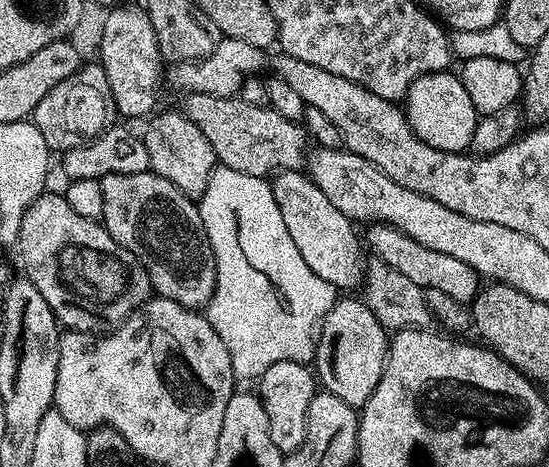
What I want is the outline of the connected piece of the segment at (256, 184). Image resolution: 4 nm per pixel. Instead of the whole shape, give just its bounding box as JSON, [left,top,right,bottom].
[197,167,336,379]

